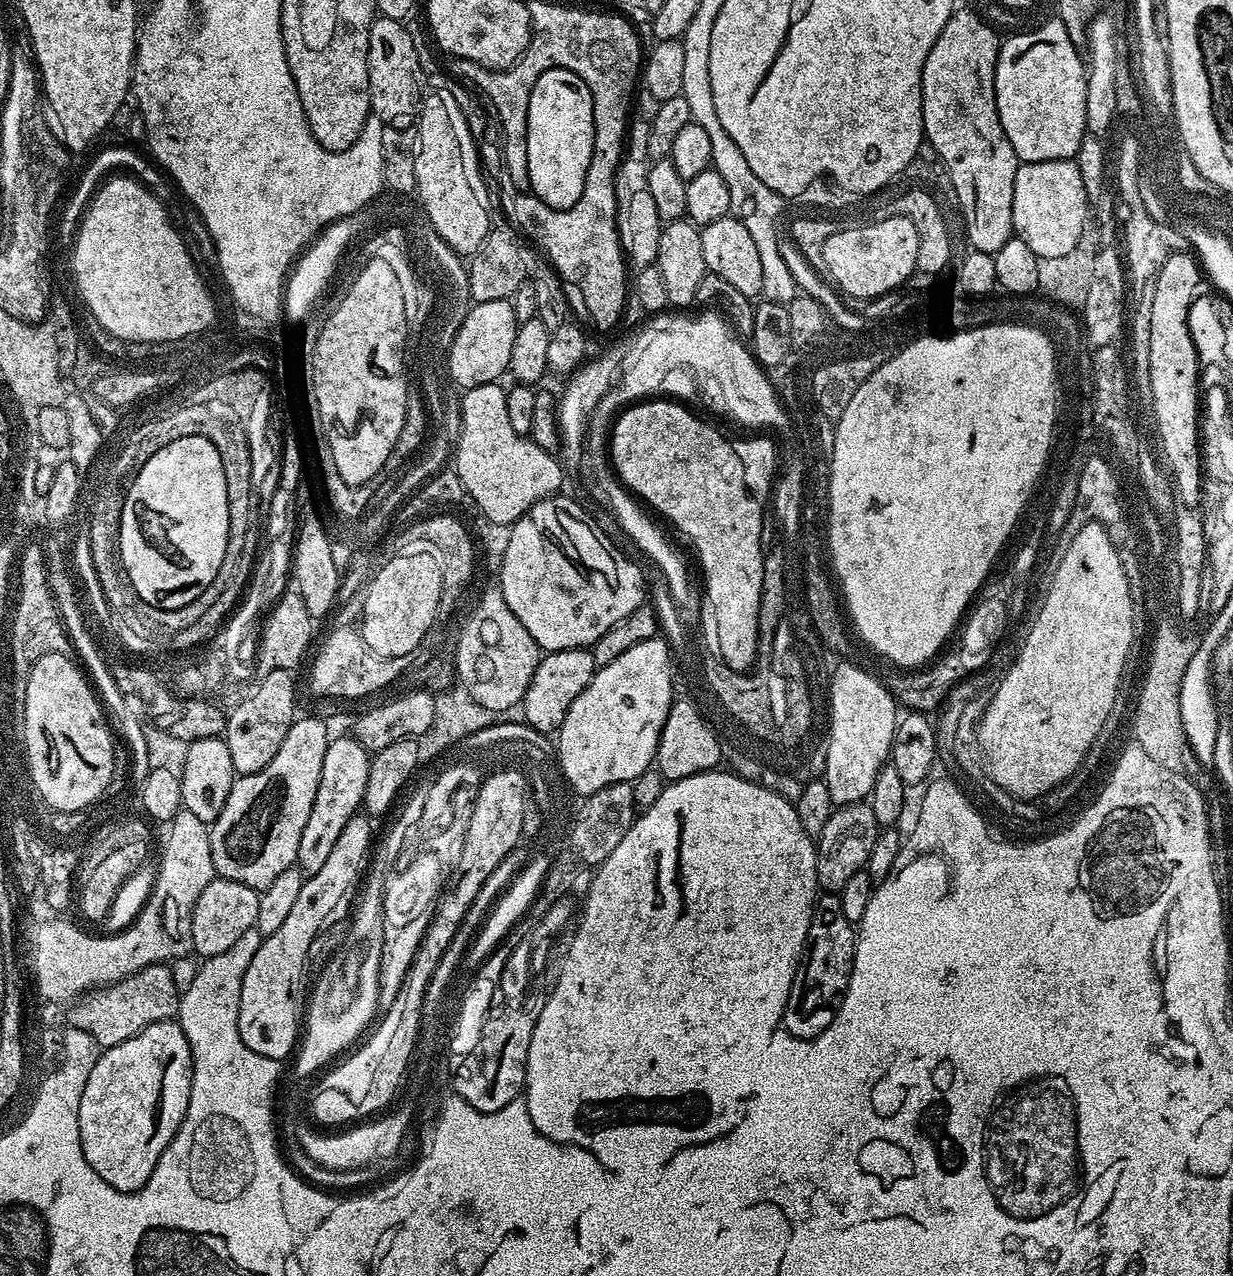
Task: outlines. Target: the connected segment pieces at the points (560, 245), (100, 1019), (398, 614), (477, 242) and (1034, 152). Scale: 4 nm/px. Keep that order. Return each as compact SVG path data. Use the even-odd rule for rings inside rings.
M604 120L604 124L600 124L600 144L594 144L596 164L588 167L582 198L569 208L544 212L544 208L536 208L538 197L524 200L524 194L520 196L513 187L512 179L505 174L499 177L501 210L521 233L524 231L548 255L549 262L560 271L561 278L577 288L580 300L588 296L583 311L596 312L592 324L600 320L600 324L604 324L600 332L604 334L611 333L616 323L621 323L630 295L630 280L624 277L626 257L620 247L618 200L616 204L616 171L624 156L624 145L626 138L620 135L620 120Z
M167 963L151 964L124 980L81 995L71 1005L71 1027L86 1030L86 1034L90 1034L90 1038L105 1049L126 1042L154 1022L173 1019L177 1015L182 992L179 987L176 989L176 980L168 968L171 967Z
M389 555L388 561L367 581L364 598L364 617L358 623L358 631L364 645L375 656L385 658L411 657L415 648L422 643L425 634L434 628L440 612L440 594L443 592L442 574L438 562L426 555Z
M432 92L425 95L420 105L418 117L418 143L414 158L416 175L415 195L424 203L423 215L427 216L433 229L444 240L446 246L460 258L471 258L482 246L488 231L494 227L492 212L488 209L488 188L484 185L484 176L480 173L480 160L476 157L476 144L472 141L472 132L468 129L468 120L452 92Z
M1052 18L1037 26L1033 32L1020 32L1001 43L996 59L996 105L998 118L1010 146L1014 146L1017 161L1025 164L1043 160L1070 160L1079 150L1086 133L1086 64L1078 53L1078 46L1066 34L1066 26L1059 18Z

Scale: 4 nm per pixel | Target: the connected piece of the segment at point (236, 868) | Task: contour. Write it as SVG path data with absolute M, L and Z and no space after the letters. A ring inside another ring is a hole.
M315 714L307 715L304 717L301 715L299 718L293 719L291 726L288 727L288 733L282 738L281 745L278 746L278 752L274 754L274 758L270 758L270 762L265 768L249 776L233 779L232 789L226 798L226 804L222 806L222 810L226 810L226 812L220 812L208 830L212 867L217 877L242 882L242 886L263 890L266 886L270 886L270 882L274 882L274 878L278 878L278 874L282 874L282 870L291 868L296 864L298 842L302 842L302 830L306 830L306 818L310 818L310 810L314 804L314 794L318 788L322 772L322 758L328 749L330 739L328 728L324 725L327 723ZM264 788L274 790L274 794L270 794L270 802L266 804L264 798L262 798L262 810L250 810L250 812L260 816L258 832L256 832L256 828L242 828L240 826L240 820L258 820L258 818L222 818L222 814L232 814L236 808L246 810L246 806L250 806L250 802L254 802ZM220 844L232 844L232 852L236 852L236 854L230 856L228 852L222 852Z

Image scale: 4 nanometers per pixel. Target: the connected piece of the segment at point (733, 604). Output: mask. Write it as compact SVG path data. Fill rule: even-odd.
M652 398L625 407L610 429L611 464L624 488L639 497L653 513L661 512L665 521L672 516L682 518L679 535L696 547L698 566L708 571L716 620L720 620L722 658L734 671L747 672L757 663L756 651L762 638L759 610L766 534L760 529L756 504L748 500L748 492L740 484L740 460L734 460L736 468L732 470L716 468L716 440L725 433L719 427L703 424L680 404L683 403L668 398ZM676 446L684 452L686 460L680 472L676 470Z

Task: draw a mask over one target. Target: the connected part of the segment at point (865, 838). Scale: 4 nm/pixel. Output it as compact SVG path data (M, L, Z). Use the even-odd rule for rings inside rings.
M871 803L842 804L833 811L830 822L822 829L822 834L815 841L816 845L816 883L825 893L838 894L854 878L854 874L865 871L868 867L868 859L874 850L876 836L882 831L881 825L874 818L874 810Z

